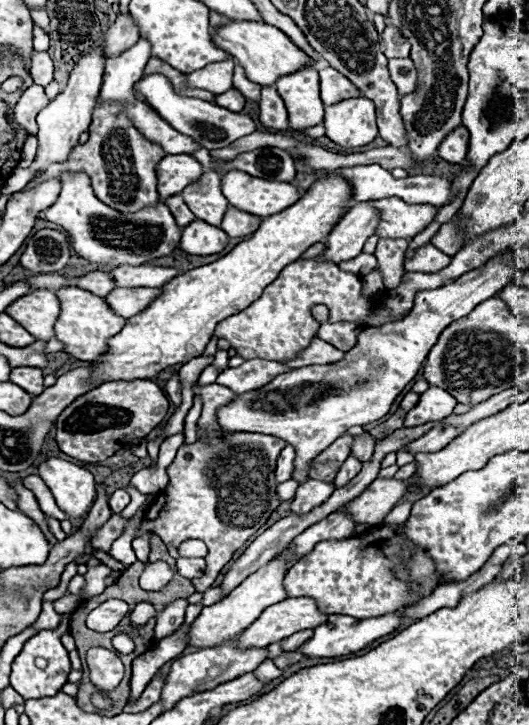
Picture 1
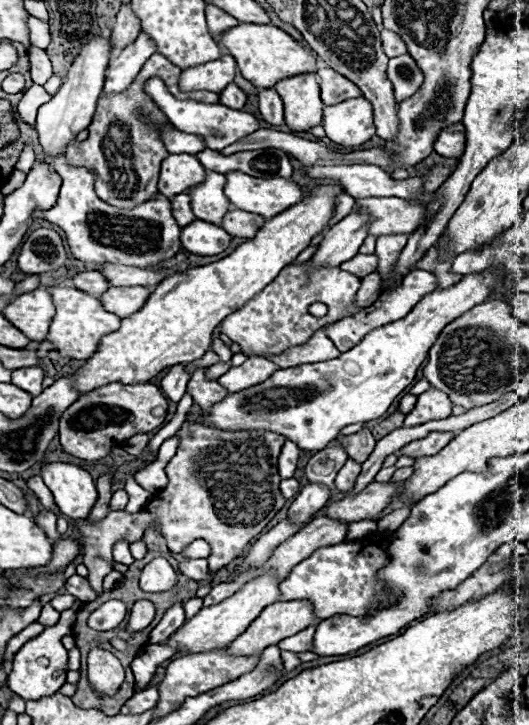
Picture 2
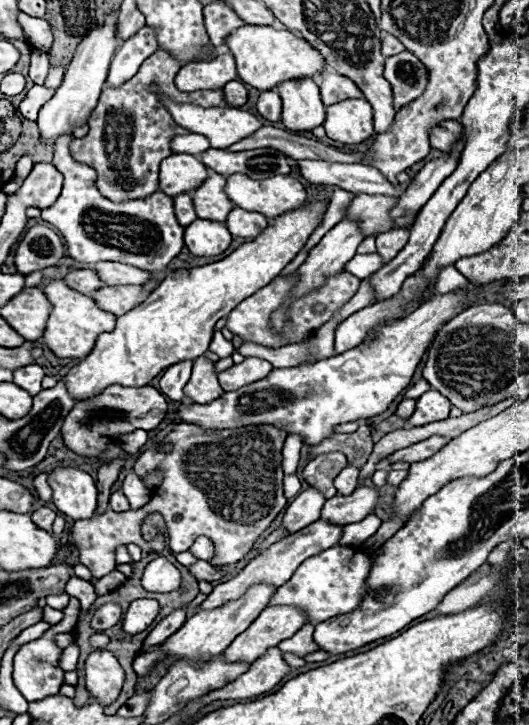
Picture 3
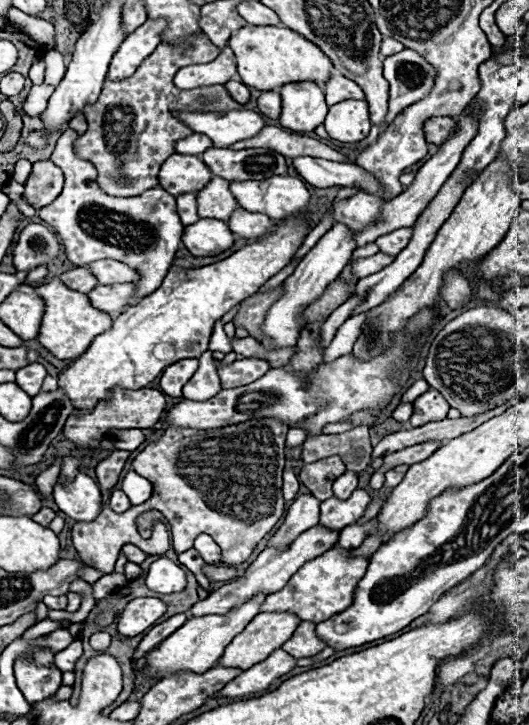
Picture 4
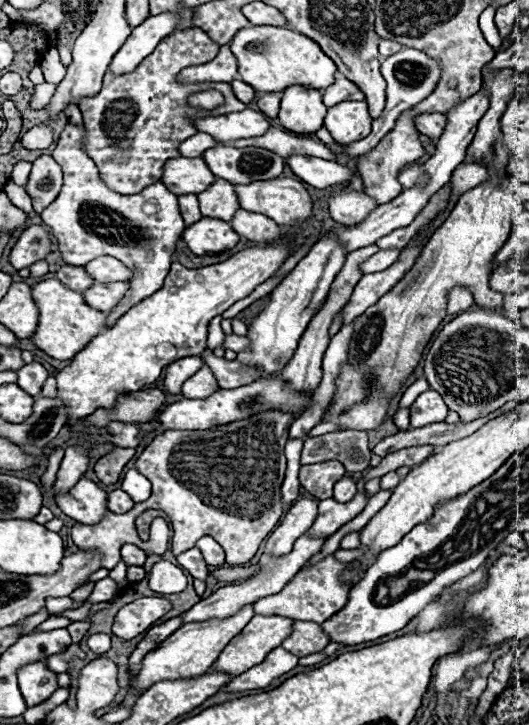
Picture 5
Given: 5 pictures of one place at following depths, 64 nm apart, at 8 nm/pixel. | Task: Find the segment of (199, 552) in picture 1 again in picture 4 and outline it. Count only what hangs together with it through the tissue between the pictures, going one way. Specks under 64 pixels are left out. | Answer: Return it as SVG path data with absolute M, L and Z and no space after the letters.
M200 534L194 542L194 548L200 552L206 564L220 564L220 548L208 534Z

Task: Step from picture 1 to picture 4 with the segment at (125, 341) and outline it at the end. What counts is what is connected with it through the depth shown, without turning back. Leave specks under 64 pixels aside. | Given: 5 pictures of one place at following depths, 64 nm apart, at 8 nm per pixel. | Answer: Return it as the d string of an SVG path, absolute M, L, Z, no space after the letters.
M292 216L282 220L268 238L236 250L226 260L192 270L172 266L158 290L120 314L112 328L98 334L86 352L58 376L58 386L72 400L74 410L92 412L98 402L112 394L112 388L140 390L158 378L168 364L206 352L214 322L278 274L302 246L306 234L306 218Z

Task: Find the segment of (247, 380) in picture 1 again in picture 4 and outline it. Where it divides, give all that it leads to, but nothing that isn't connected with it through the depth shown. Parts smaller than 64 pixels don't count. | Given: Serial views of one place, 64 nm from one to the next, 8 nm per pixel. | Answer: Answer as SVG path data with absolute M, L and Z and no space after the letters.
M244 358L244 360L236 360L232 364L222 364L222 362L214 362L218 376L220 376L220 384L222 388L238 388L244 384L250 384L252 380L258 380L260 376L264 376L264 372L268 372L268 362L264 360L256 360L256 358Z

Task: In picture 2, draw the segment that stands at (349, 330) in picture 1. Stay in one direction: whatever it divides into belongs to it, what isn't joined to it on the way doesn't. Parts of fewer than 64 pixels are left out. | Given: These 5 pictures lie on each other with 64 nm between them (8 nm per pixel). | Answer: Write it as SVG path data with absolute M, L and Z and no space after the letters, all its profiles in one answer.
M412 270L410 274L404 276L402 284L396 290L384 292L372 306L360 310L356 316L348 316L348 318L342 318L342 320L334 322L332 326L326 328L326 332L328 332L330 340L336 344L336 348L340 352L346 352L348 348L356 346L372 328L380 328L380 326L384 326L384 324L388 324L392 320L400 320L402 316L406 316L420 302L420 296L424 296L424 292L432 292L432 290L436 290L434 274L424 272L424 270Z

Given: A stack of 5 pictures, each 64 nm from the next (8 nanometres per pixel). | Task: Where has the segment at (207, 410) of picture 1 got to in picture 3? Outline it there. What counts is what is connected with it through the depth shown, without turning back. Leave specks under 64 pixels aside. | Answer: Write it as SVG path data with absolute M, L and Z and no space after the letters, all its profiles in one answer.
M206 356L196 358L192 376L190 376L188 384L184 386L184 394L196 404L208 404L208 402L216 400L218 396L222 396L222 392L224 390L218 384L214 362L210 362Z

